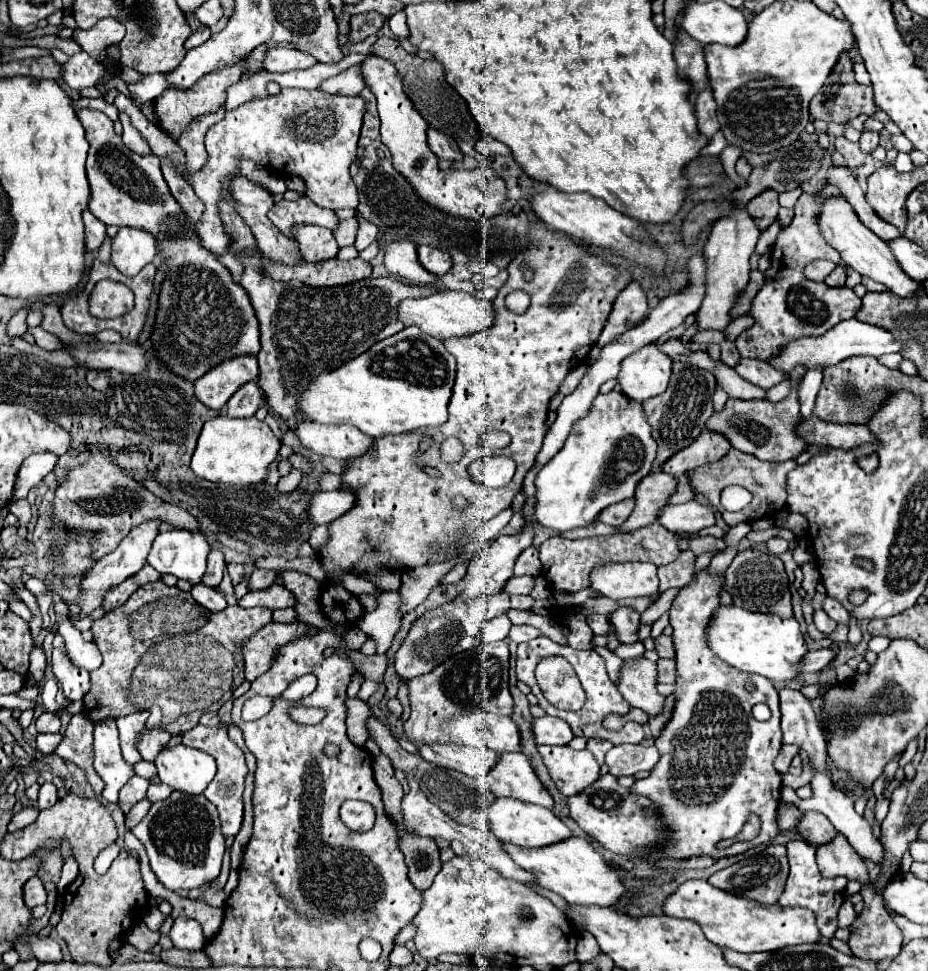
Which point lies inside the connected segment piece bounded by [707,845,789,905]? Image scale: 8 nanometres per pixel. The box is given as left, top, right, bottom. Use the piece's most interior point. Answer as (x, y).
(746, 879)

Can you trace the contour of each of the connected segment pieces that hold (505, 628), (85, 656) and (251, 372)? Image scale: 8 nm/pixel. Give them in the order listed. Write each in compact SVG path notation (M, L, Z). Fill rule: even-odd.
M497 615L495 619L491 619L487 625L485 625L485 637L483 641L485 643L491 643L491 641L501 641L507 637L509 633L509 627L511 627L511 621L507 615Z
M65 615L56 616L58 622L58 633L63 635L65 639L65 649L73 661L73 665L93 671L101 665L101 653L97 649L95 643L87 643L83 641L81 633L71 625L69 617Z
M237 355L231 357L219 365L215 365L211 371L207 371L201 379L195 381L195 391L201 403L205 403L211 409L221 411L223 405L229 401L229 397L245 383L257 379L259 365L257 357Z

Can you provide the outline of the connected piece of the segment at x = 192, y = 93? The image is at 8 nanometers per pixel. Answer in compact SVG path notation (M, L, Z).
M267 47L253 49L251 55L249 55L249 63L243 59L235 63L235 65L231 65L231 67L223 67L223 69L211 71L209 75L203 75L197 83L193 83L193 87L189 87L187 91L183 91L183 89L167 89L163 95L159 95L155 99L155 115L157 115L159 125L163 127L163 131L167 131L173 139L177 139L177 135L185 129L185 125L191 123L193 117L199 117L199 115L205 115L205 113L211 113L211 111L219 109L219 105L225 101L227 87L239 81L243 69L253 69L253 71L261 69L261 61L263 61L265 51L267 51Z

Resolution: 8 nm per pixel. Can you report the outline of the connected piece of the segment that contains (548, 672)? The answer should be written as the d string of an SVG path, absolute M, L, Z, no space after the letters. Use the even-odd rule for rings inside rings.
M543 659L535 669L535 678L545 699L565 711L577 711L586 701L586 695L575 671L565 659Z

